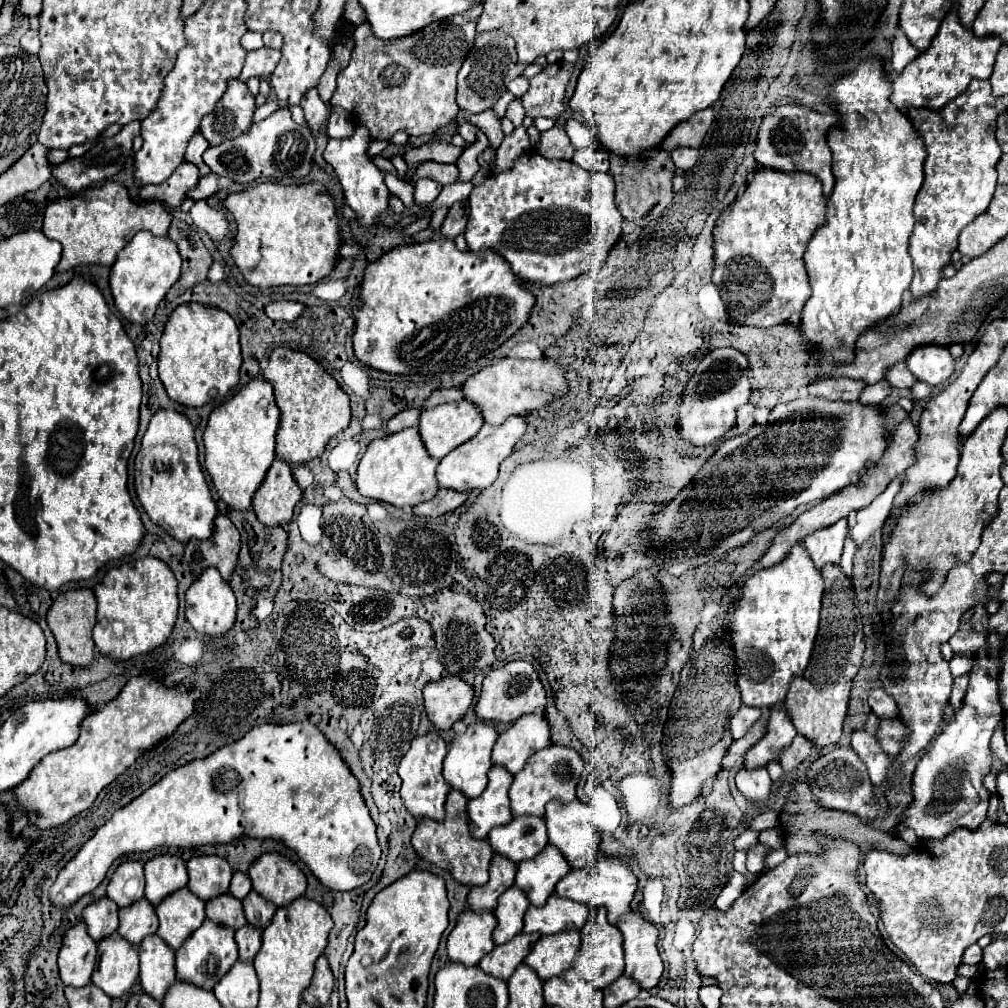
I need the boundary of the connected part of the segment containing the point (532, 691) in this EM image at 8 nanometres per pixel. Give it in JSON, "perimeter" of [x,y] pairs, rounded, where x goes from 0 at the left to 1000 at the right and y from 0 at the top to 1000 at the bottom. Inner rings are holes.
{"perimeter":[[[511,655],[505,657],[501,661],[495,661],[491,665],[487,665],[481,675],[479,675],[479,685],[475,690],[475,696],[471,700],[473,712],[479,716],[499,716],[499,718],[507,718],[509,714],[517,712],[519,708],[525,706],[533,706],[537,702],[537,706],[541,704],[543,698],[543,690],[541,690],[541,683],[533,671],[533,665],[529,663],[527,657],[523,655]]]}

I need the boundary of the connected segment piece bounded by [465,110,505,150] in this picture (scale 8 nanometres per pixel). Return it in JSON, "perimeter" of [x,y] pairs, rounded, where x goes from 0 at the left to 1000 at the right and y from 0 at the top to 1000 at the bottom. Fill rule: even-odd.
{"perimeter":[[[481,109],[477,113],[463,113],[461,119],[467,121],[467,123],[471,123],[471,125],[475,125],[483,133],[485,145],[489,149],[493,149],[497,145],[501,133],[497,129],[497,117],[491,113],[491,109]]]}

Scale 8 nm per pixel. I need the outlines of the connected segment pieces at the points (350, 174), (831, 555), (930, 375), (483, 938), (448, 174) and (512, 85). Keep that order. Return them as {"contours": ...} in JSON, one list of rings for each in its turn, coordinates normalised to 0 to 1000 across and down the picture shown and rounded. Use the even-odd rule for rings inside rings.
{"contours":[[[[352,121],[350,133],[346,137],[340,139],[332,139],[326,137],[326,147],[322,147],[320,157],[330,165],[340,190],[342,190],[342,200],[344,204],[348,204],[354,212],[354,218],[360,224],[370,224],[372,220],[376,220],[378,212],[384,206],[384,196],[386,196],[386,188],[382,185],[382,173],[368,161],[364,147],[368,141],[368,133],[366,129],[362,129],[362,125],[358,125],[358,121]]],[[[834,514],[830,520],[811,526],[797,536],[805,556],[814,565],[818,560],[832,560],[836,538],[840,532],[840,514]]],[[[912,343],[900,355],[900,363],[910,373],[910,377],[920,379],[924,383],[932,383],[945,371],[947,357],[945,357],[941,345]]],[[[467,901],[455,907],[451,921],[443,929],[443,946],[449,954],[471,958],[481,946],[489,942],[489,923],[493,911],[489,905],[469,905]]],[[[420,161],[416,163],[416,167],[412,169],[410,179],[414,177],[428,177],[432,181],[436,181],[438,185],[449,183],[455,175],[455,169],[451,163],[436,163],[436,161]]],[[[515,75],[515,77],[511,77],[511,79],[507,79],[505,81],[505,87],[503,87],[509,95],[513,95],[513,97],[517,97],[523,89],[525,89],[525,77],[521,77],[521,75]]]]}

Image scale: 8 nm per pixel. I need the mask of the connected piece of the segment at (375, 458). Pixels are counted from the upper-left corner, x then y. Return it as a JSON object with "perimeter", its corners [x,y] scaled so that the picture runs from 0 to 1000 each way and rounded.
{"perimeter":[[[402,425],[394,431],[384,431],[380,435],[370,437],[360,450],[354,464],[354,484],[360,492],[372,494],[376,498],[384,498],[388,502],[412,502],[414,498],[422,498],[430,494],[436,486],[432,474],[434,456],[426,454],[422,440],[418,438],[414,425]]]}

